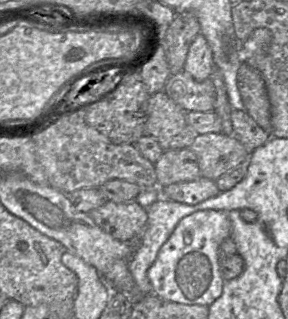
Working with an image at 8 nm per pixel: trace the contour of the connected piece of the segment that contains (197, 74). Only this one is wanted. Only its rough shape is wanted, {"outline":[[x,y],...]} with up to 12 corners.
{"outline":[[199,33],[183,70],[203,81],[214,71],[212,51]]}

